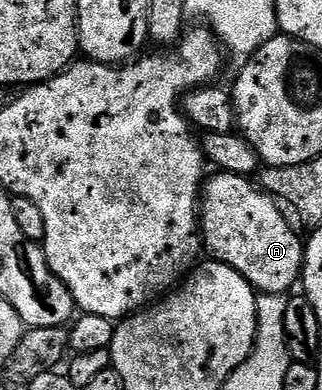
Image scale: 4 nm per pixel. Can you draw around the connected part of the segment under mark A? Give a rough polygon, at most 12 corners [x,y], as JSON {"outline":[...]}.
{"outline":[[216,171],[202,247],[256,293],[290,293],[304,237],[272,193]]}

